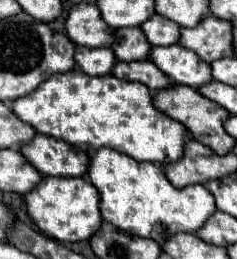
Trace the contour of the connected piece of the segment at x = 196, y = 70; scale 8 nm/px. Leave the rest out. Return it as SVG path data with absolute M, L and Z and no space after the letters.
M183 45L151 47L151 61L179 85L199 89L213 81L211 65Z

